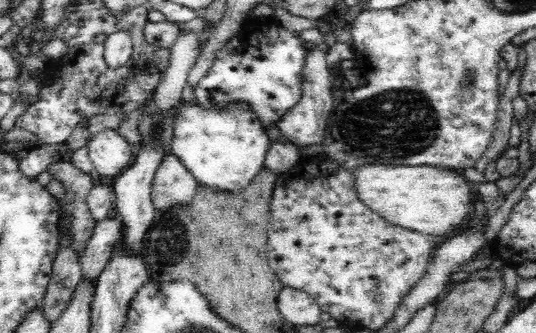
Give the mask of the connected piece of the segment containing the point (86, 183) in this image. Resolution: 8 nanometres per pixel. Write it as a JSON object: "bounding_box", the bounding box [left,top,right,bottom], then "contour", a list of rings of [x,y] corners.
{"bounding_box":[47,159,97,253],"contour":[[[66,159],[50,163],[47,171],[54,179],[62,182],[67,191],[64,204],[65,227],[69,231],[73,250],[82,253],[97,223],[97,219],[91,215],[89,205],[86,203],[86,195],[97,182],[97,178],[80,171]]]}

